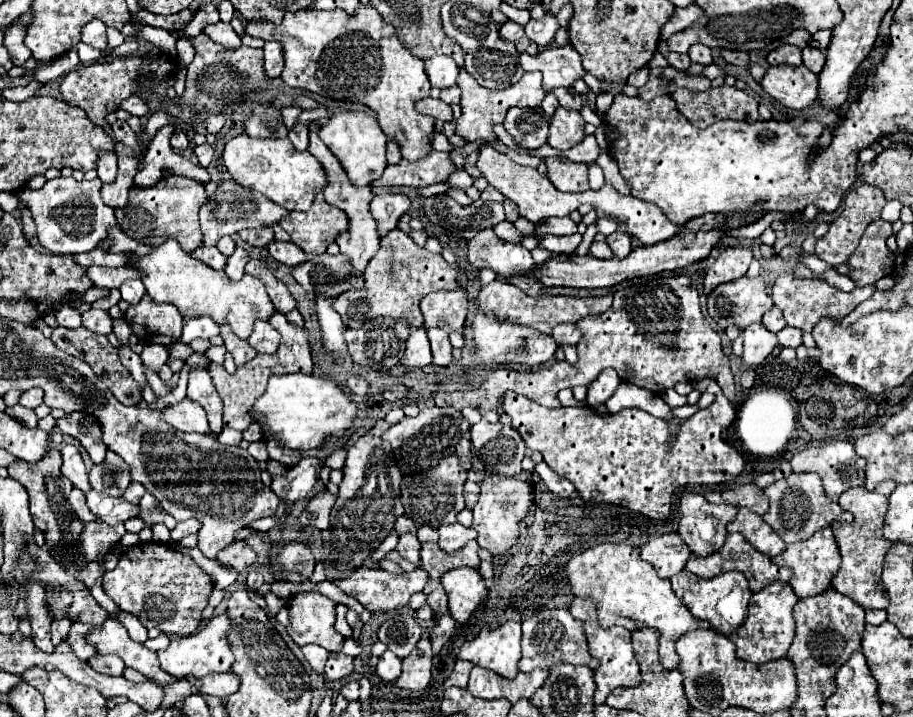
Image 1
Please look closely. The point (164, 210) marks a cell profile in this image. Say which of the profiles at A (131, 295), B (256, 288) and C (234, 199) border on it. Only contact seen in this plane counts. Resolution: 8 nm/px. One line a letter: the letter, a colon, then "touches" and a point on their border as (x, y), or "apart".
A: apart
B: touches (176, 242)
C: touches (199, 221)

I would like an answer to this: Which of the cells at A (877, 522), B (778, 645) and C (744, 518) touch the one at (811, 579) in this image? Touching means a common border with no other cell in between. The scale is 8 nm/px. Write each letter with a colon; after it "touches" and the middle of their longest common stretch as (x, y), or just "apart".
A: touches (839, 553)
B: touches (793, 591)
C: touches (780, 553)

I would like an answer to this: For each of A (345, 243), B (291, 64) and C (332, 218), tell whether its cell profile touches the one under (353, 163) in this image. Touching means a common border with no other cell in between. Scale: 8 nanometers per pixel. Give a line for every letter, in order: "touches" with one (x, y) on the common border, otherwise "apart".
A: touches (339, 161)
B: touches (380, 127)
C: apart

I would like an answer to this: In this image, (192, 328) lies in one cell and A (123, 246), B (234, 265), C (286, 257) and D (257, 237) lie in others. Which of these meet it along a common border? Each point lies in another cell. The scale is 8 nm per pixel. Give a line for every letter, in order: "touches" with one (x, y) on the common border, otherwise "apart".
A: apart
B: apart
C: apart
D: apart

